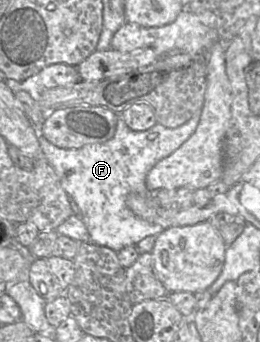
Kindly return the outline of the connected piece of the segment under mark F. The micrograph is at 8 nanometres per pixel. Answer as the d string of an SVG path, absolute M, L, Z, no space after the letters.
M196 113L177 128L156 123L144 131L130 129L118 116L115 134L109 141L77 149L59 148L38 133L43 157L53 167L63 189L79 207L80 218L90 234L91 242L118 252L164 230L161 225L138 217L127 205L127 199L131 194L151 194L146 187L148 172L189 139L199 124L200 114Z

